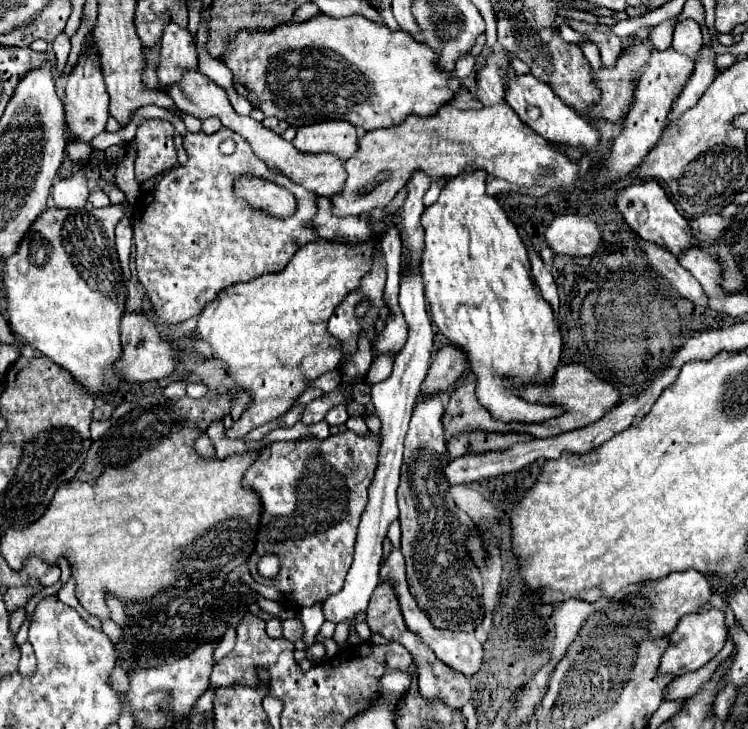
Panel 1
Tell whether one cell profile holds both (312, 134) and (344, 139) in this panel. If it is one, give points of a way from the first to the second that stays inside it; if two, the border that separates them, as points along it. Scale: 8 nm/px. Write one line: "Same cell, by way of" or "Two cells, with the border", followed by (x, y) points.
Same cell, by way of (330, 134)

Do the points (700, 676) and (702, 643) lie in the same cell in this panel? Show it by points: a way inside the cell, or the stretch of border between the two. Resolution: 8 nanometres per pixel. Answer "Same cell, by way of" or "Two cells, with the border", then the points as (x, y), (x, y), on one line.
Two cells, with the border (675, 676), (688, 674), (690, 671), (696, 671), (696, 669), (706, 665), (708, 661), (711, 661), (724, 648), (729, 636)

